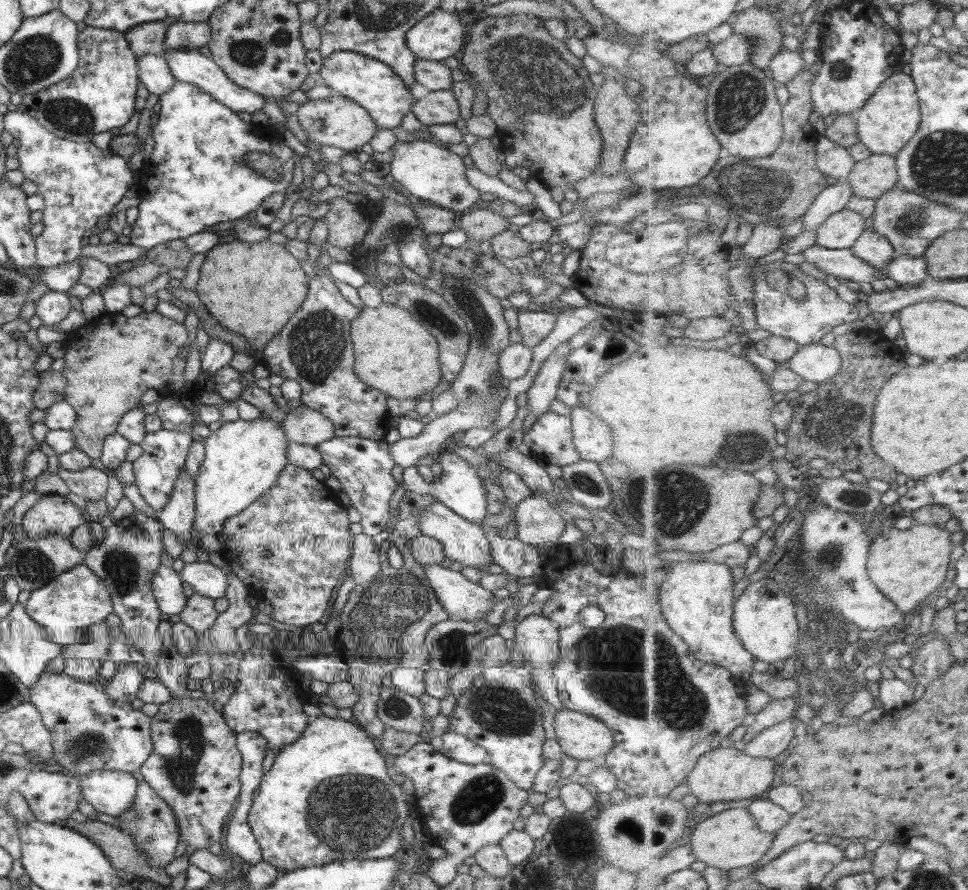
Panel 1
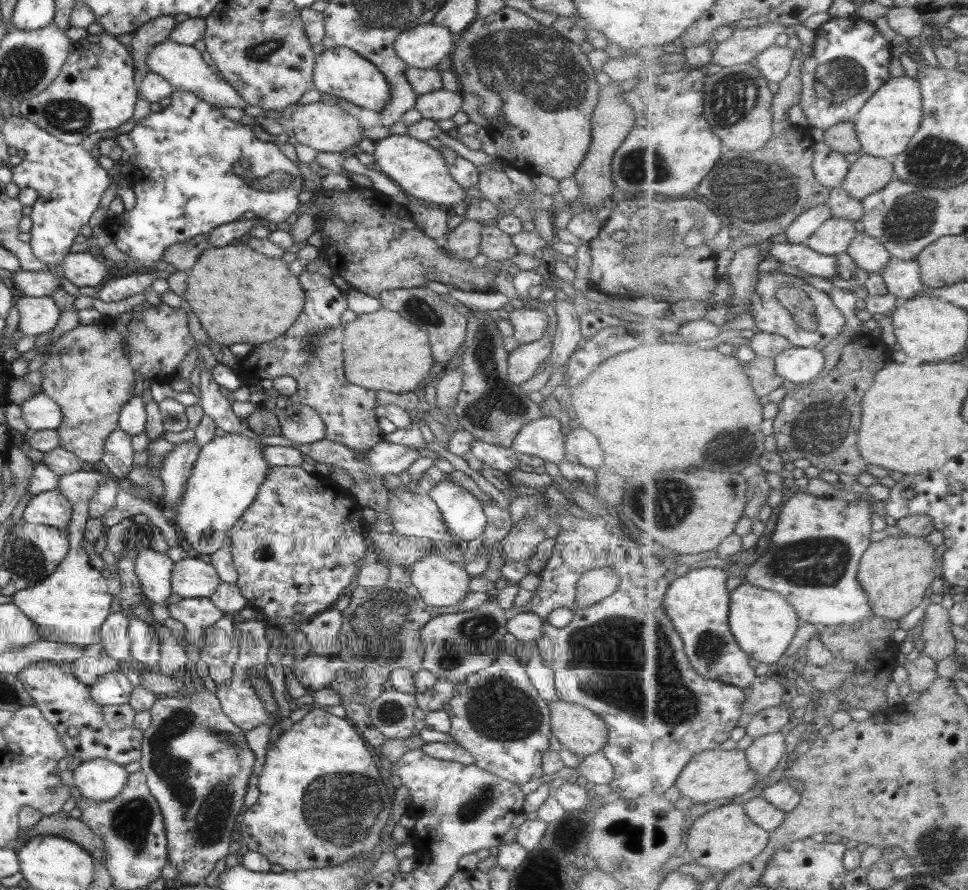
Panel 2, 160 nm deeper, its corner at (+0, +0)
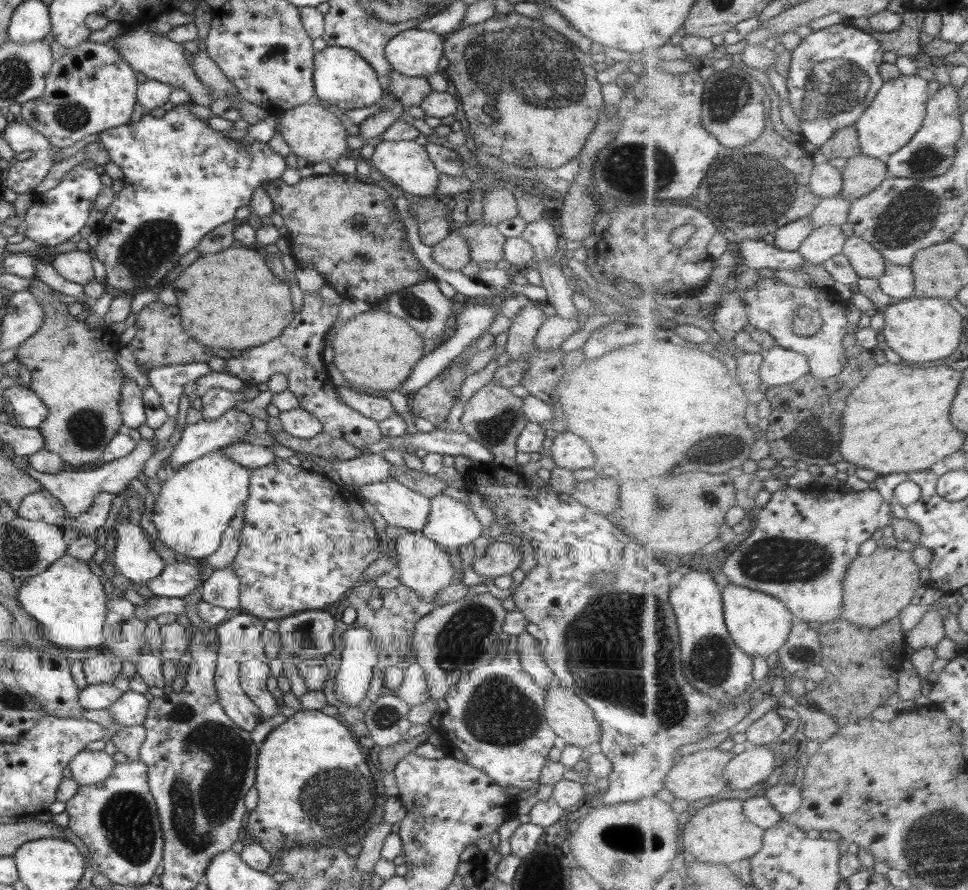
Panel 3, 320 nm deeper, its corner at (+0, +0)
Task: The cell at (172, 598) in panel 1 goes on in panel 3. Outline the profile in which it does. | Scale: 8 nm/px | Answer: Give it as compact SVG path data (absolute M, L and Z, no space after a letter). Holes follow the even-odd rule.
M121 515L115 517L114 535L111 538L115 541L112 551L114 568L131 582L145 586L165 566L151 548L144 530Z

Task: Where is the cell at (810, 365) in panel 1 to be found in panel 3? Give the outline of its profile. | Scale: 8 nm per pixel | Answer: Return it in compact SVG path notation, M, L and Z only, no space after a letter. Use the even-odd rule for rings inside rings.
M780 345L771 350L764 350L761 377L769 388L791 385L799 378L811 374L809 359L805 354L787 350Z

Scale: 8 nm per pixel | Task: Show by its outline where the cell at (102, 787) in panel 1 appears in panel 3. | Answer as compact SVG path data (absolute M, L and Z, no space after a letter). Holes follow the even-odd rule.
M83 749L73 756L68 766L78 786L93 786L103 782L114 764L113 759L102 750Z

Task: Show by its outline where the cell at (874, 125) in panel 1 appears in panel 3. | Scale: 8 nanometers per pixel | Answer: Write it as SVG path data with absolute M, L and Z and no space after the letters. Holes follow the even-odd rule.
M899 75L885 81L874 102L856 123L862 153L873 158L895 154L923 128L930 100L930 82L918 75Z

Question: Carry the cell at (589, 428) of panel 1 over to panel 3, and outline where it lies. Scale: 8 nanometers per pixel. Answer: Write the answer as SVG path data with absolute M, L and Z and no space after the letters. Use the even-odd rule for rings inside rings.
M567 430L557 432L546 446L549 449L549 457L557 468L573 471L591 469L593 466L593 454L587 444Z

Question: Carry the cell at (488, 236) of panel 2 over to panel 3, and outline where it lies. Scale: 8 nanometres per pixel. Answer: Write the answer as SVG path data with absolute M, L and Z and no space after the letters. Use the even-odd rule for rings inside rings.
M465 223L456 226L456 231L462 235L469 249L469 258L480 264L482 262L496 263L503 258L503 243L505 237L496 227L476 223Z

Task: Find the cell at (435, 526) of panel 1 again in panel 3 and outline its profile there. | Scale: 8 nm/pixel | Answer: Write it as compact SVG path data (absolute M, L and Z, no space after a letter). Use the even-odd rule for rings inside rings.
M396 479L364 484L356 493L367 500L389 526L413 532L420 531L426 523L430 499Z

